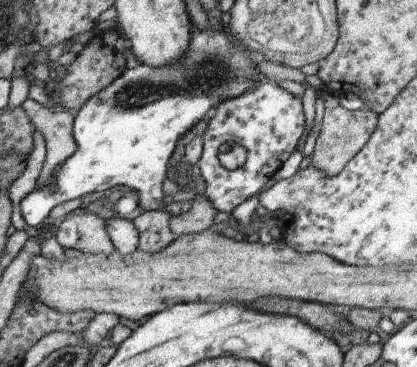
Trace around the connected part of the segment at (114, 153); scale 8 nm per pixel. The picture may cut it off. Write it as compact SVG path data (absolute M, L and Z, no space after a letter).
M189 24L189 35L188 35L188 44L186 45L186 50L184 54L181 54L176 60L165 62L162 66L150 66L138 63L134 68L130 70L125 69L120 73L108 86L105 86L101 91L94 93L90 98L81 106L77 115L72 119L72 136L75 140L76 150L75 153L72 153L61 165L61 168L57 172L56 185L55 189L57 191L49 191L49 179L46 182L46 185L40 190L33 190L28 195L23 197L20 202L20 214L27 225L27 230L33 231L38 229L41 225L47 222L47 217L49 215L50 209L59 202L65 200L72 200L73 198L79 198L83 195L87 195L93 192L103 195L105 192L108 192L111 189L114 189L116 185L124 185L129 191L137 197L137 203L143 204L142 211L146 212L147 210L159 210L165 207L163 202L163 191L161 190L161 185L165 178L172 177L170 170L167 168L167 161L175 149L175 144L187 131L189 131L200 119L203 117L211 107L216 107L222 103L223 100L233 99L245 93L246 90L254 90L260 84L256 76L259 71L256 68L257 59L259 59L251 53L247 52L242 45L236 40L231 43L229 39L222 33L211 30L210 28L199 29L195 24Z

